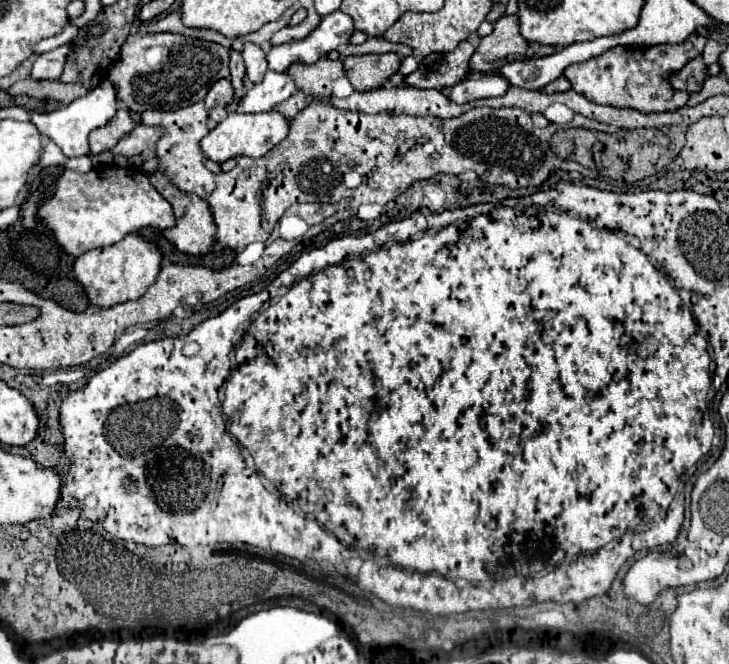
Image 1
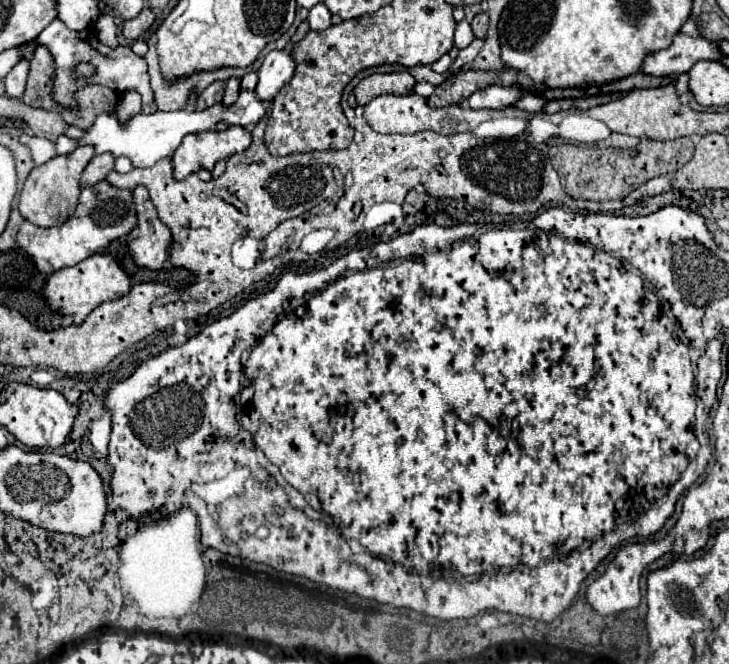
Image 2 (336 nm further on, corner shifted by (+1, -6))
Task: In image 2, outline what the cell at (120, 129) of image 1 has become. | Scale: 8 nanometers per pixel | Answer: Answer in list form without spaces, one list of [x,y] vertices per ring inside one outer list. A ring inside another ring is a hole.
[[[79,145],[75,151],[67,155],[55,155],[51,161],[35,167],[29,173],[21,191],[21,199],[19,199],[21,215],[37,227],[55,227],[65,223],[79,205],[81,175],[93,157],[95,157],[93,145]]]

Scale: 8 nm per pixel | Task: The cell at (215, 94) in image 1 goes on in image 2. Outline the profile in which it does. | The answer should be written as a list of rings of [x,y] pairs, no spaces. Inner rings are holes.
[[[215,81],[211,83],[207,89],[201,91],[201,95],[197,97],[197,109],[203,111],[215,103],[221,103],[223,99],[223,93],[225,93],[225,81]]]

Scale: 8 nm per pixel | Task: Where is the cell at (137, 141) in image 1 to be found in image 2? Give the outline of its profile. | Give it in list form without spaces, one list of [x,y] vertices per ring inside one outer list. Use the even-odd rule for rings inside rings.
[[[103,153],[103,155],[95,155],[89,165],[83,171],[81,177],[81,187],[91,187],[99,181],[103,181],[111,171],[115,169],[115,157],[111,153]]]

